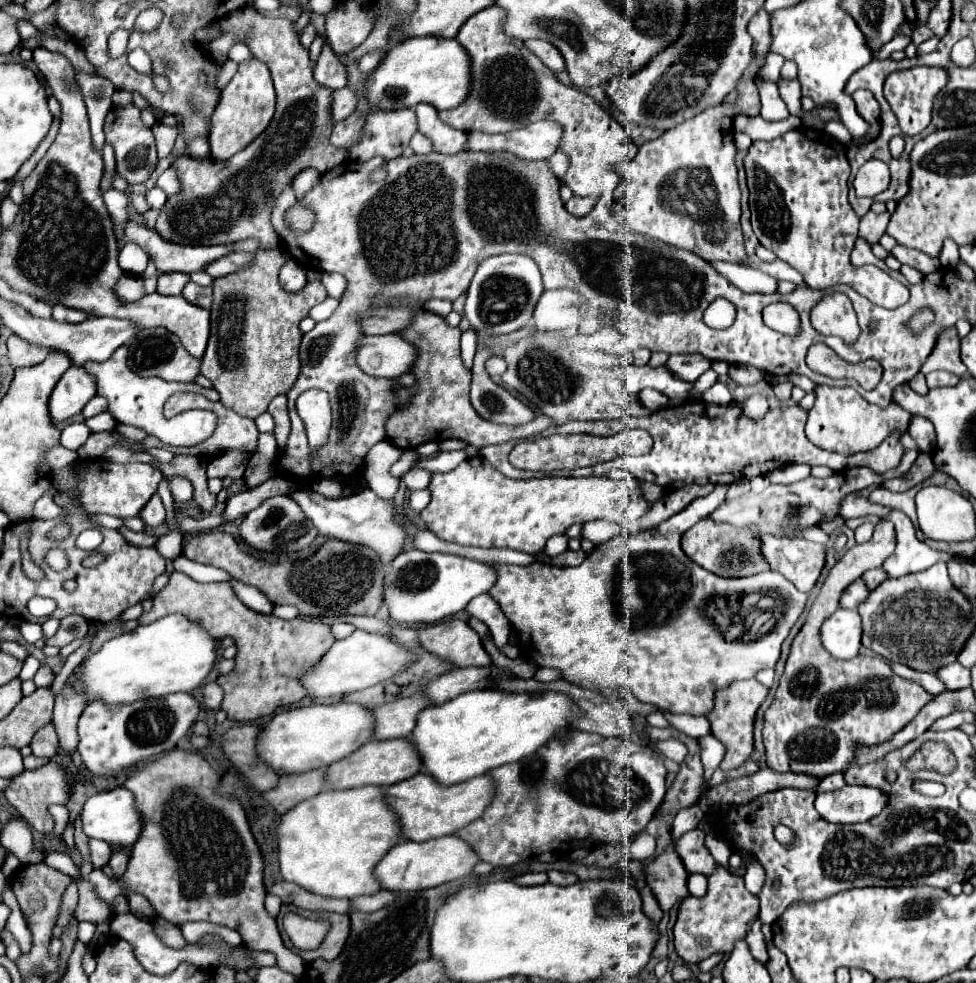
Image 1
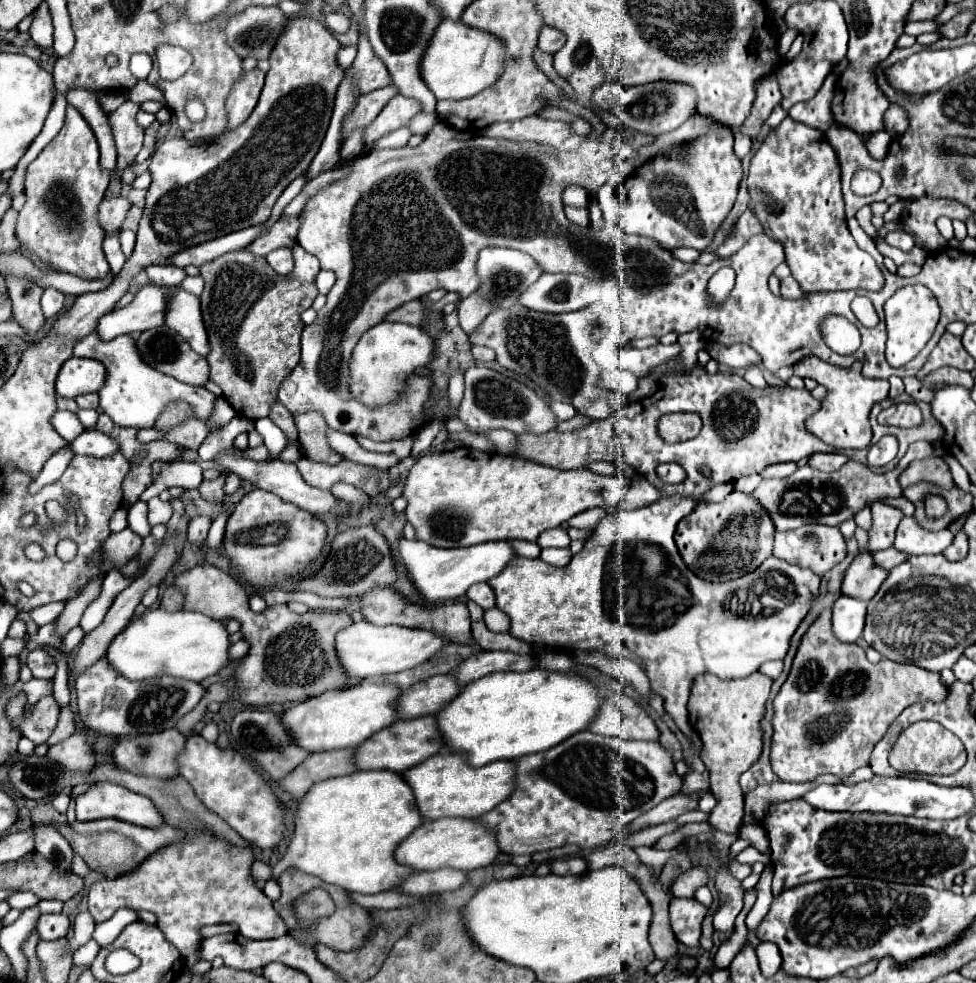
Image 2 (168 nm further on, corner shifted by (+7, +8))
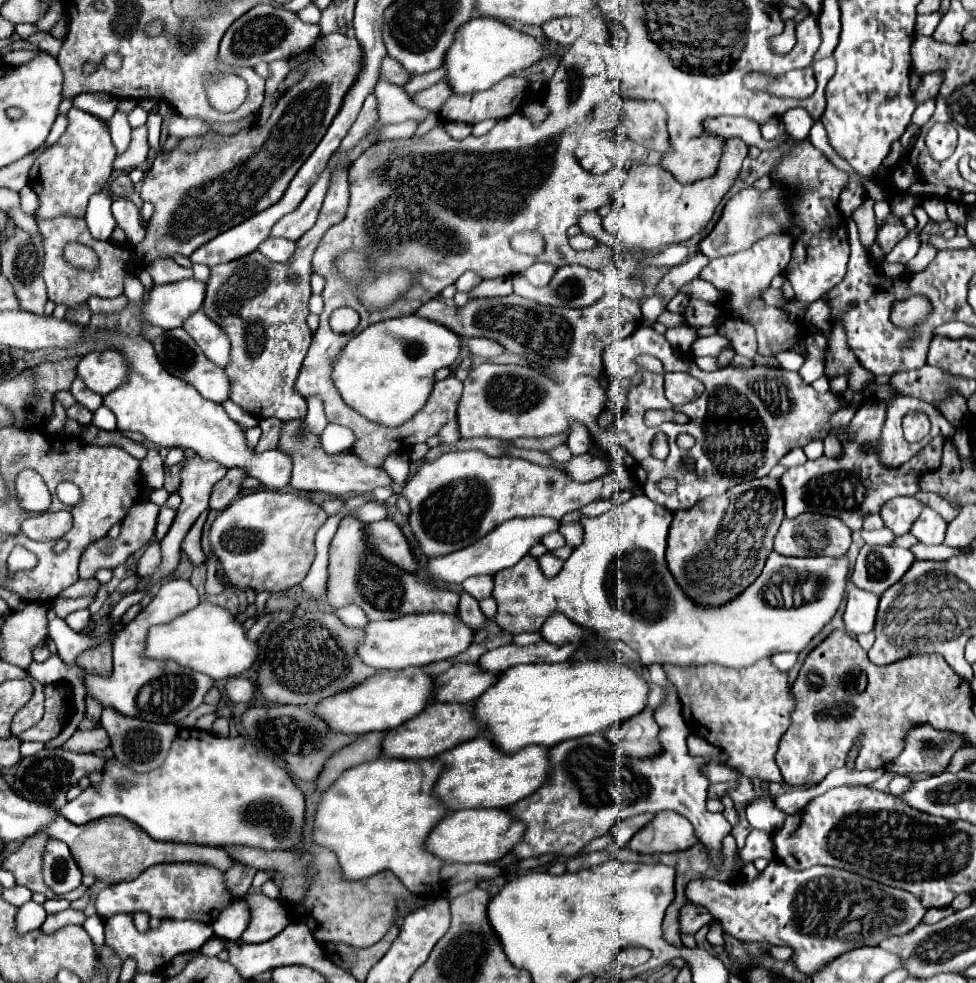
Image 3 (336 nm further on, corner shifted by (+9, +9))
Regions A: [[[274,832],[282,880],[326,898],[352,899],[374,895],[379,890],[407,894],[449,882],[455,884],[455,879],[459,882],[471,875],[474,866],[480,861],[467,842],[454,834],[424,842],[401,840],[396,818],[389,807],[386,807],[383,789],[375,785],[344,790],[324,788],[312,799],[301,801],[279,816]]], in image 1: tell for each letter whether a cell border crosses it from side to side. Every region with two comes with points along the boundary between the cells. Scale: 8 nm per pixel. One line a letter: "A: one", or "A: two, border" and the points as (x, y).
A: two, border (401, 840), (397, 841), (372, 868), (372, 875), (381, 889)

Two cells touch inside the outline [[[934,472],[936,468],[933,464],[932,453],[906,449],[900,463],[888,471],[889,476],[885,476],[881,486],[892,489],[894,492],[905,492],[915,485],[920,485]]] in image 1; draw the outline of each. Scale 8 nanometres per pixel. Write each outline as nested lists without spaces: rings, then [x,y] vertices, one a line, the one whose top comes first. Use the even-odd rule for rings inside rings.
[[[915,449],[904,450],[900,463],[888,471],[887,475],[889,475],[889,477],[898,477],[903,475],[906,471],[909,471],[914,461],[917,460],[918,455],[920,455],[920,452],[917,452]]]
[[[920,452],[909,471],[898,477],[885,476],[881,486],[892,489],[894,492],[905,492],[915,487],[915,485],[920,485],[934,472],[936,472],[936,468],[933,464],[932,453]]]

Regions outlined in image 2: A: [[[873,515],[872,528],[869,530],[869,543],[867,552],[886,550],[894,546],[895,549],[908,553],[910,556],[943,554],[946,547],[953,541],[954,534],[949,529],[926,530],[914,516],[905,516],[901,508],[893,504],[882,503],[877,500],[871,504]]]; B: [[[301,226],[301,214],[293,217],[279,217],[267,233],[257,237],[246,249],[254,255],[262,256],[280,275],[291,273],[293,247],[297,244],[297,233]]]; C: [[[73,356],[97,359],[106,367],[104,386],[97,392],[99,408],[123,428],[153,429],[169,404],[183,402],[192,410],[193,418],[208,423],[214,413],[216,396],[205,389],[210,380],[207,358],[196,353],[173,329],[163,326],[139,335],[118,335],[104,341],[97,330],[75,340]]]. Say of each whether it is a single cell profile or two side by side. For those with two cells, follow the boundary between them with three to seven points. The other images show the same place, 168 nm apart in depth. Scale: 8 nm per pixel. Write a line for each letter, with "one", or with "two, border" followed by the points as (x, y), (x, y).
A: two, border (905, 517), (897, 525), (893, 545)
B: two, border (292, 248), (290, 246), (280, 246), (271, 250), (265, 257)
C: two, border (136, 335), (137, 351), (152, 366), (178, 380), (204, 387)

